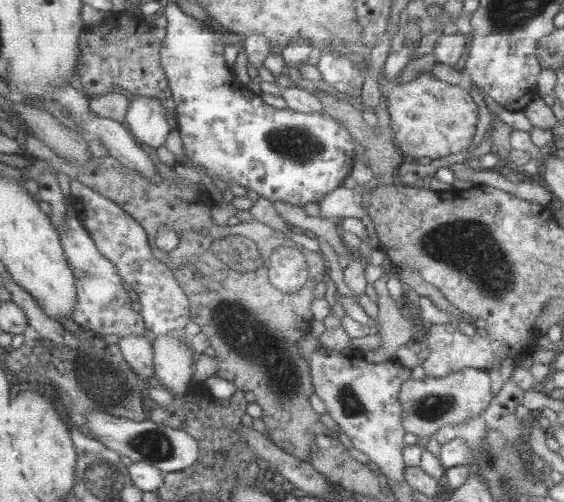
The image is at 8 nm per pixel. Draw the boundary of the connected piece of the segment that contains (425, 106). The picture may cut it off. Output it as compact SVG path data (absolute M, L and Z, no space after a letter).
M431 72L403 84L399 84L398 79L389 80L383 73L380 91L386 99L397 147L408 159L429 157L436 160L467 152L473 144L479 115L475 101L463 87L439 81Z

